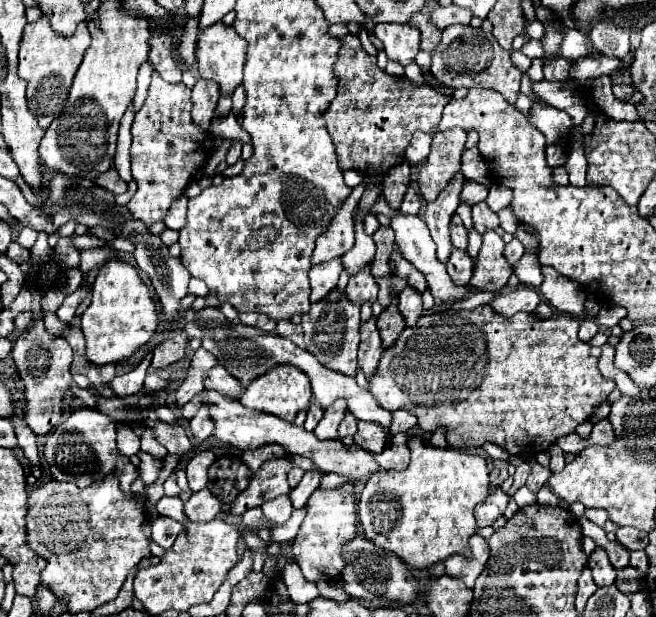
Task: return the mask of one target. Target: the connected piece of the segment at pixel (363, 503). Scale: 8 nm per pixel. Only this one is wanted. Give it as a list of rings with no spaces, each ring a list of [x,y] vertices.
[[[412,435],[408,447],[412,451],[408,469],[378,471],[364,483],[358,499],[364,537],[416,569],[426,569],[454,553],[470,557],[468,539],[476,533],[474,507],[490,491],[488,461],[454,447],[432,447],[420,435]]]

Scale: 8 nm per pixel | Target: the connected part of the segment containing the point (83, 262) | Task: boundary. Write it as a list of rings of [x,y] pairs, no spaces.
[[[96,247],[96,249],[80,249],[80,265],[78,271],[82,275],[86,275],[88,271],[92,271],[94,267],[102,265],[104,259],[108,259],[108,255],[114,253],[112,249],[104,249],[104,247]]]

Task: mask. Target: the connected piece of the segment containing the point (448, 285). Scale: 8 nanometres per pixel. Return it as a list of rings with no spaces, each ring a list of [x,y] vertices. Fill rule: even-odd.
[[[398,215],[392,219],[392,229],[396,233],[396,245],[398,245],[398,253],[410,261],[428,281],[428,287],[434,295],[434,299],[440,299],[440,301],[456,301],[456,299],[462,299],[464,297],[464,287],[460,285],[454,285],[452,279],[448,277],[446,273],[446,265],[440,263],[436,259],[436,249],[434,249],[434,241],[430,237],[430,231],[426,229],[426,221],[422,221],[420,217],[406,217],[406,215]]]

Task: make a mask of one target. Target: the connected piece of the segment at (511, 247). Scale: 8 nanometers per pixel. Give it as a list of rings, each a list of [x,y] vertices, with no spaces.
[[[512,239],[512,241],[506,245],[506,249],[504,249],[504,257],[506,257],[506,261],[508,261],[512,267],[520,261],[522,255],[524,255],[524,247],[522,247],[522,243],[516,241],[516,239]]]

